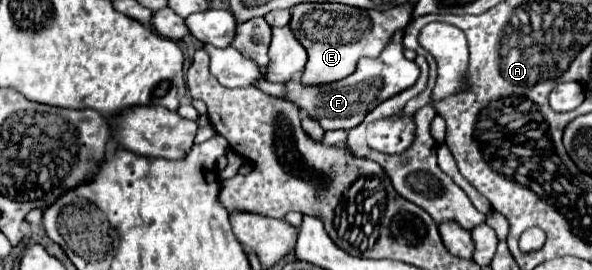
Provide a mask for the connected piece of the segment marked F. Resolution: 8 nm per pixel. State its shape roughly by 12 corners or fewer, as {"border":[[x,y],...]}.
{"border":[[397,31],[337,83],[287,81],[283,99],[325,131],[349,131],[409,89],[419,67]]}

